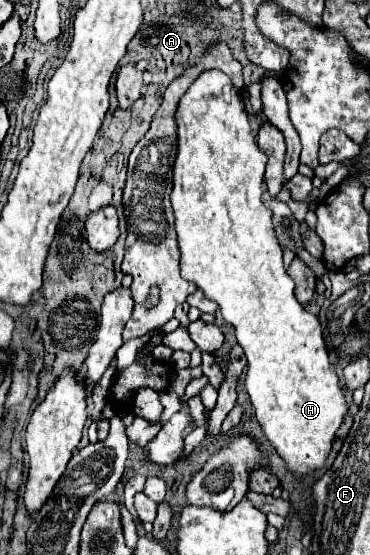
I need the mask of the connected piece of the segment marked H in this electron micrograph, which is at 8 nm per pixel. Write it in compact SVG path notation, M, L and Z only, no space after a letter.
M208 69L196 77L174 113L178 153L174 161L172 209L176 215L178 245L182 251L182 279L196 283L204 295L220 305L222 317L234 325L236 339L248 359L246 391L266 439L286 461L288 471L304 477L324 465L332 439L348 411L336 373L330 369L328 351L316 315L308 313L294 297L294 281L282 265L282 249L272 229L270 209L262 203L264 167L268 155L258 147L248 123L240 91L222 71Z

